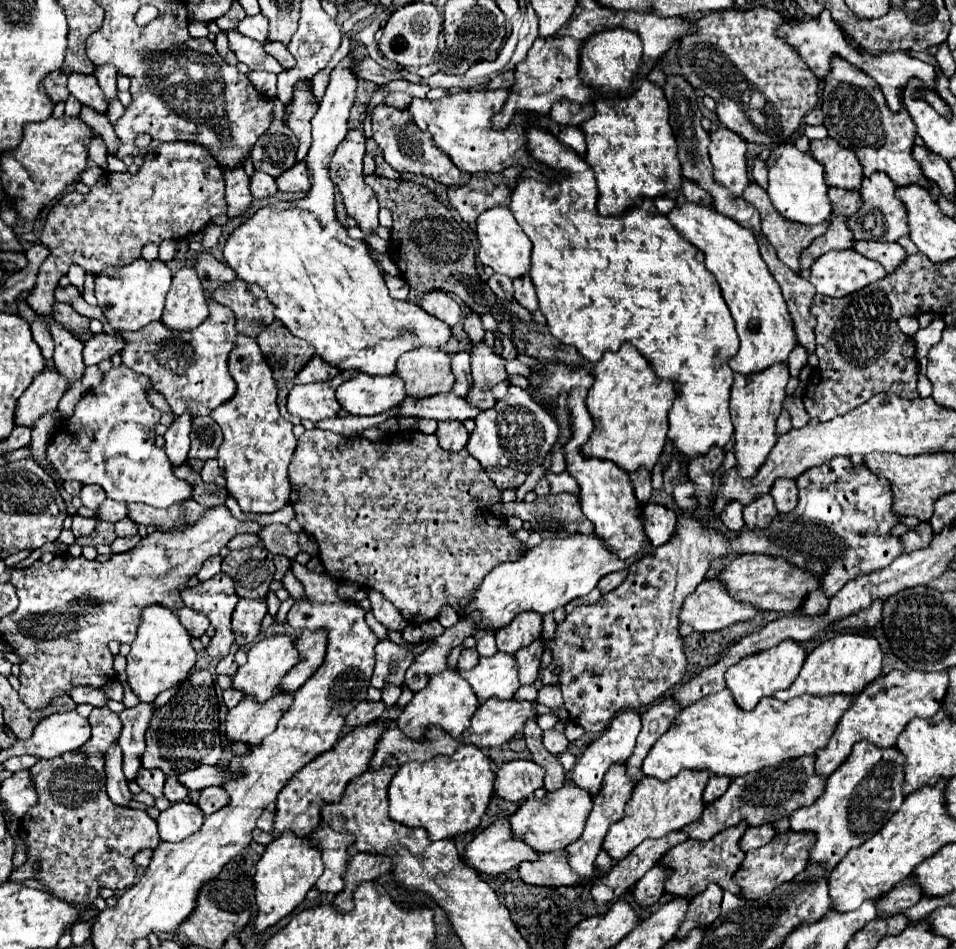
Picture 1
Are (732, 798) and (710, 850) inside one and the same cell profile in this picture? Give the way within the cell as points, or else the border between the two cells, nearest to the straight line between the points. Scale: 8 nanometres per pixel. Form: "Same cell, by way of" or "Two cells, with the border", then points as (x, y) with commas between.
Two cells, with the border (689, 839), (699, 841), (711, 840), (718, 832), (736, 827), (739, 823), (745, 823), (747, 827)

